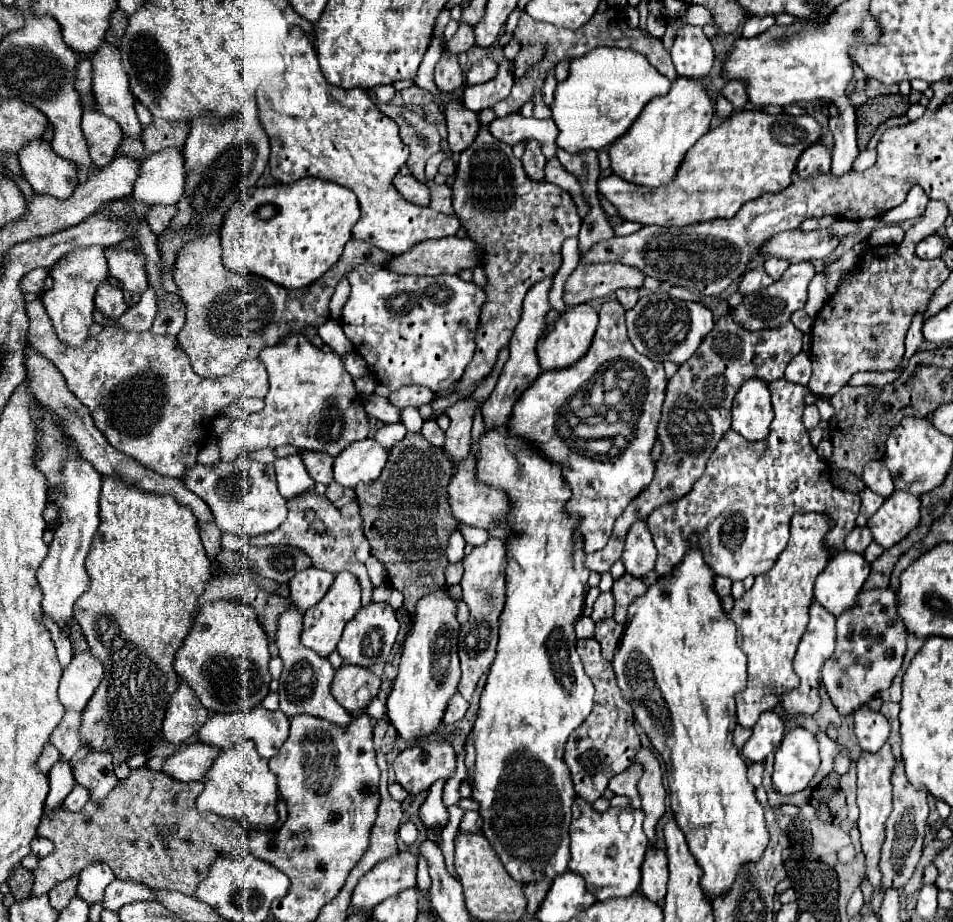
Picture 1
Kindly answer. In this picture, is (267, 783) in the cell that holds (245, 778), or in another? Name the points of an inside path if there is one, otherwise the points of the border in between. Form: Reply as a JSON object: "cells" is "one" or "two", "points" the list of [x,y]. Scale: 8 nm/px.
{"cells":"one","points":[[259,784]]}

